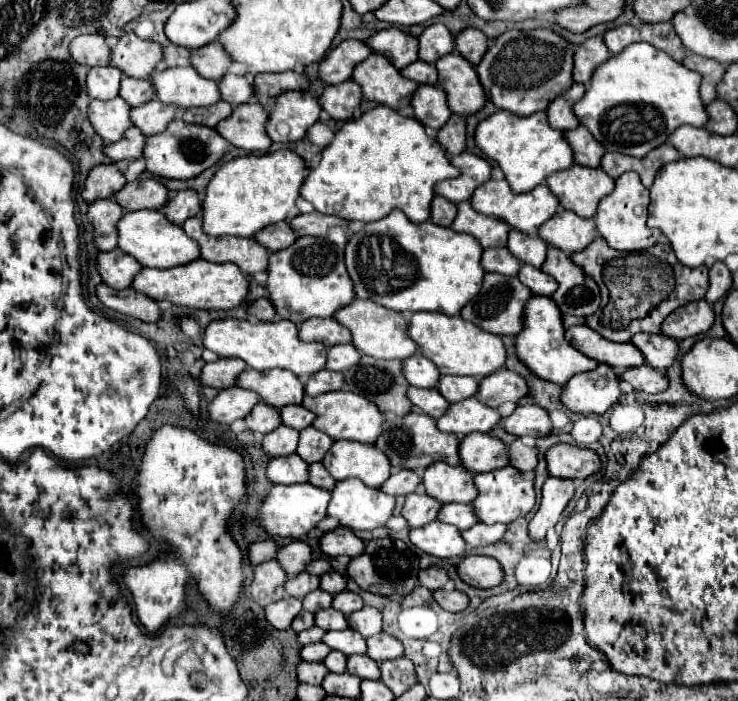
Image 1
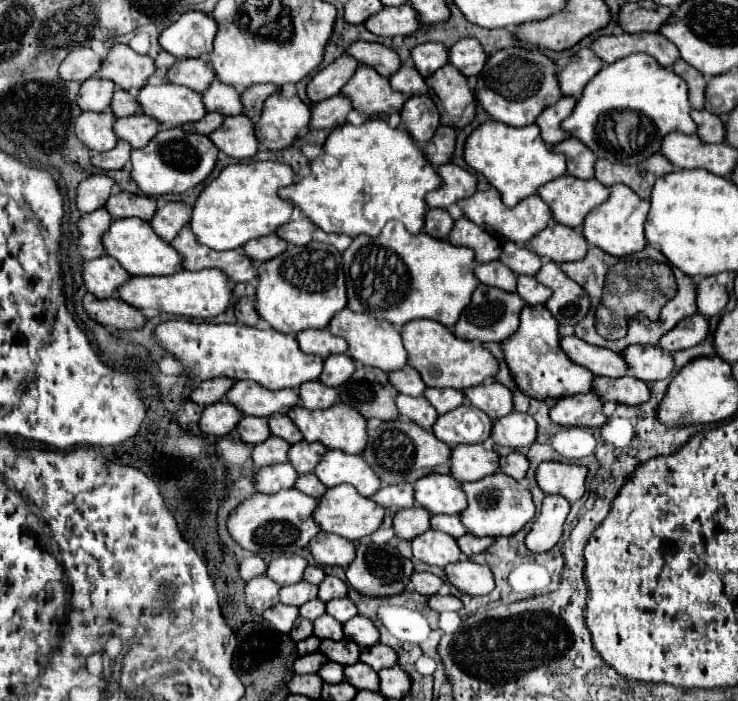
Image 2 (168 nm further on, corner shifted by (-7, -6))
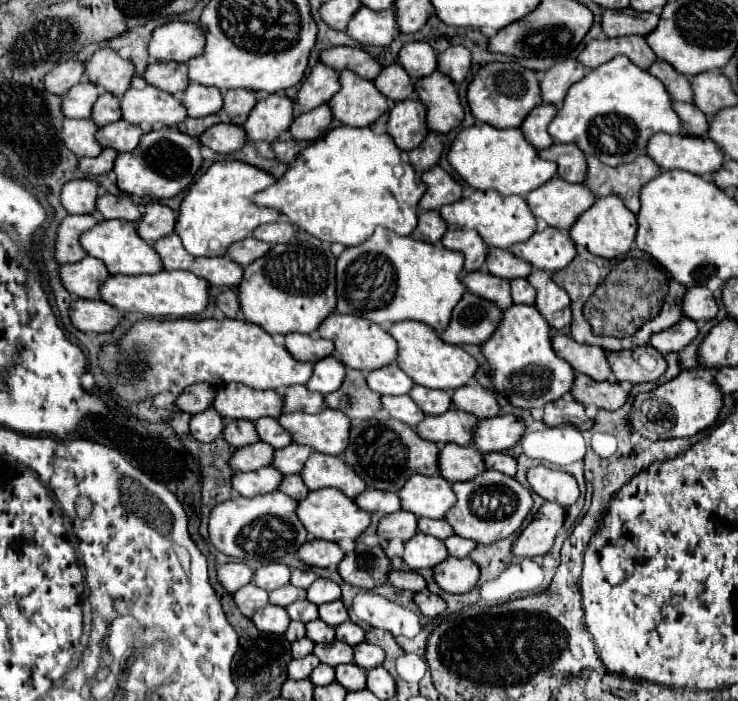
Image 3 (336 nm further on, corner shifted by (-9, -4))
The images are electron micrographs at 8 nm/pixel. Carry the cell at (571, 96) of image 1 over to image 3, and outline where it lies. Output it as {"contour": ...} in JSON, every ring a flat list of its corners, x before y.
{"contour":[[540,104,520,124,522,132,526,134,526,142,530,142,536,150,550,148,552,138,548,134,548,124,556,116,556,112,558,112,556,106,552,106,552,104]]}

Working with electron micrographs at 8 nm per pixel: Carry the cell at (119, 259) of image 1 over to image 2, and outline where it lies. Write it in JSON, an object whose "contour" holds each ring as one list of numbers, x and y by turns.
{"contour":[[102,256,84,264,84,284,98,298,116,296,120,284,128,280,130,274,120,266,120,262,112,260,112,256]]}

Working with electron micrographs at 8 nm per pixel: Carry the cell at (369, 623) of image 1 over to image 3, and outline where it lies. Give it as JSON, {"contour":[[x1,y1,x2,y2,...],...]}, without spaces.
{"contour":[[348,620,348,622,344,622,344,624,340,624,336,628,336,640,346,642,350,646,356,646,356,644,364,642,364,630,358,624,354,624,354,622]]}

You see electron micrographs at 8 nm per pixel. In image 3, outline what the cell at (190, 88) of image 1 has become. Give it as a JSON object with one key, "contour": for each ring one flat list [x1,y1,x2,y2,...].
{"contour":[[136,66,135,75,131,80,131,87,142,90,128,90,128,92,126,92,126,94,122,96,122,100,120,100,122,120,126,120,126,122,130,122,130,124,136,124,136,126,140,126,140,124,144,124,144,122,146,122,146,124,162,124,162,126,176,126,176,124,180,124,180,122,182,122,182,118,186,118,186,108,182,106,182,102,180,102,178,98,174,98,172,94,166,94,166,92,162,92,162,90,158,90,158,88,154,90,154,86,147,86,142,76,136,76]]}

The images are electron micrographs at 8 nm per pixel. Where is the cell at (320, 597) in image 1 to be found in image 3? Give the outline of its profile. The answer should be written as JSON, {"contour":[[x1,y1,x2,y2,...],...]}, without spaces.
{"contour":[[308,600,294,602,294,604,286,606,286,612,288,612,290,620,300,620,300,622,304,622,304,624,318,618,318,606,314,606,314,604,308,602]]}

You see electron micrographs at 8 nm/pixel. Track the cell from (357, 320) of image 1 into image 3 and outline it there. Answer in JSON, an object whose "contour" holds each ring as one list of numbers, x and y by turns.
{"contour":[[332,312,330,318,326,318,326,322,322,322,322,326,318,326,318,336,334,342,336,356,346,368,354,368,354,370,362,370,362,372,378,370,380,366,394,362,396,350,398,350,394,338,386,330,382,330,374,322,366,322,366,318,358,318,352,314]]}

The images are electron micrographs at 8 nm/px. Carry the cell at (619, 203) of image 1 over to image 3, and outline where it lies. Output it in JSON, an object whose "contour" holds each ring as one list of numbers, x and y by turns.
{"contour":[[610,194,606,198,600,198,594,202,594,206,590,206,570,228,570,238,576,246,586,248,588,252,600,256,600,258,616,258,616,256,624,256,630,246,634,244,636,238,636,216,626,210,624,202,616,196]]}

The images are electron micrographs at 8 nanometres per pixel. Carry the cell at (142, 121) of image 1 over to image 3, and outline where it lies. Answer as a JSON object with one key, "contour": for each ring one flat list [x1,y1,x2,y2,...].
{"contour":[[118,120,118,122,102,126,96,134,96,140,102,148,114,148,120,152,130,152,138,146,142,134,144,132,140,126,128,124,126,120]]}

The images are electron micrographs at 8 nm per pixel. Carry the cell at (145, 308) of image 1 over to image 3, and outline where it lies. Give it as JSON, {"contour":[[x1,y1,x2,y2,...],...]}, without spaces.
{"contour":[[76,300,70,304,70,322,82,332,112,332,120,318,124,316,118,310,112,310,102,300]]}

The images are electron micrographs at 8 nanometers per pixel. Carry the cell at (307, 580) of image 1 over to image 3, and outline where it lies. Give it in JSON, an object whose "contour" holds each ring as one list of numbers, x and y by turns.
{"contour":[[292,584,282,586,282,588,274,590,274,592,270,592,270,604,278,604,278,606,284,606,284,608,288,604,292,604,296,600,304,600,304,598,306,598,306,590,296,588]]}

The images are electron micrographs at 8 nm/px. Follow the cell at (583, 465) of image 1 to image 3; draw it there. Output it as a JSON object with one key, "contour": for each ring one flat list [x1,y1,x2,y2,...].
{"contour":[[536,466,530,468,526,476,530,488,538,496,542,496,548,502,558,502,564,508,572,506,580,496,576,480,564,470,550,470,546,466]]}

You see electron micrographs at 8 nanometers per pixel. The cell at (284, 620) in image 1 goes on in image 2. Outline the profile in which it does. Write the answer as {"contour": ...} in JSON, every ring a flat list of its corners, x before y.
{"contour":[[276,604,272,608,268,608,264,614,264,620,268,620,278,632,288,634,294,626,294,620,298,618,298,608,296,606,284,606,284,604]]}

